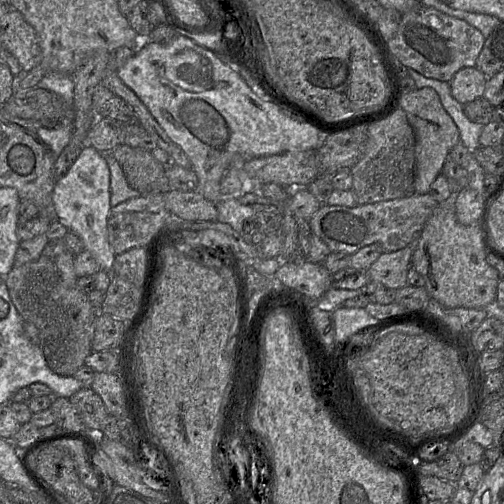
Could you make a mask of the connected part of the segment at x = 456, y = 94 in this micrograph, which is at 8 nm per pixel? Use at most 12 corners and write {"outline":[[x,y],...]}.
{"outline":[[462,68],[449,82],[462,105],[483,97],[487,79]]}

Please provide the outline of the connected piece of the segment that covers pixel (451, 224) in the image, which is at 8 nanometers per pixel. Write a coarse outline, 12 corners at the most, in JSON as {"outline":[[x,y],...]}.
{"outline":[[451,201],[425,222],[412,267],[447,308],[496,300],[499,272]]}

